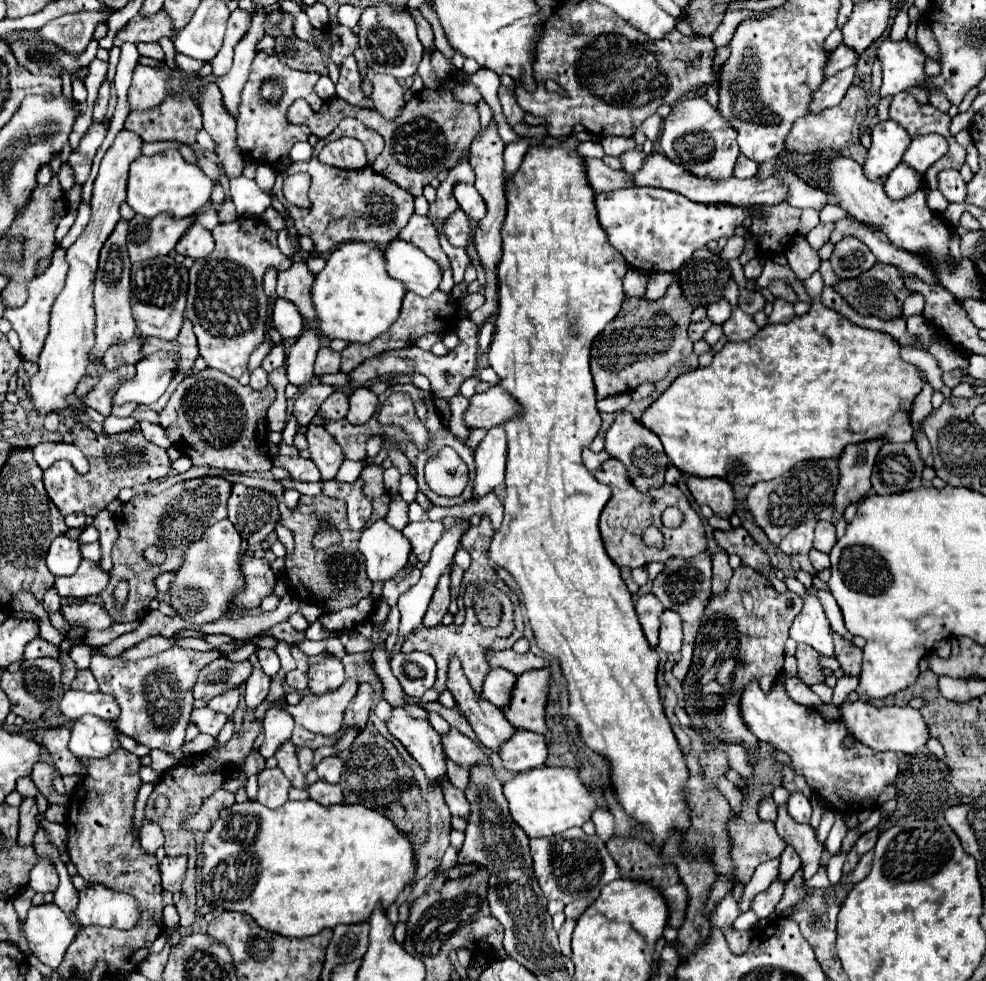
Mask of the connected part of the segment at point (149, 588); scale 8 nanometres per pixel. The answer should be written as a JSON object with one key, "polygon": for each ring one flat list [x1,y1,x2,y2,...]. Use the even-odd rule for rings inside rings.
{"polygon":[[206,476,206,478,178,482,158,496,138,494,124,504,124,520,116,518,120,538,112,548,114,566,110,570,110,584,106,590,112,594,118,582,124,580,128,582,130,592,122,608,116,606,114,596,110,596,104,606,106,610,110,610,116,622,134,622,148,614,148,604,158,594,152,580,162,572,174,572,178,564,182,564,182,552,186,552,186,544,190,544,190,528,192,528,192,540,196,540,198,536,202,536,204,528,226,518,226,502,230,498,230,488,232,484,222,476],[152,544,166,550,166,562,160,566,150,566,142,556,144,548]]}

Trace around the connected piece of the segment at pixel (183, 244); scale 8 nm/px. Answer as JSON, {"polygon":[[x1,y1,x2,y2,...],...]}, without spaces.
{"polygon":[[198,222,192,224,190,230,176,244,176,252,182,254,182,256,190,256,190,258,208,256,212,250,214,250,212,234]]}

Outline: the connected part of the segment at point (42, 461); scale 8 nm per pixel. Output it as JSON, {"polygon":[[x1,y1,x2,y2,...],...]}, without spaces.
{"polygon":[[42,442,32,452,34,452,34,460,38,462,38,466,42,470,50,468,56,460,66,458,66,460,72,462,72,466,76,468,76,472,80,472,80,474,88,472,88,460,84,458,84,454,74,444,66,444,66,442]]}

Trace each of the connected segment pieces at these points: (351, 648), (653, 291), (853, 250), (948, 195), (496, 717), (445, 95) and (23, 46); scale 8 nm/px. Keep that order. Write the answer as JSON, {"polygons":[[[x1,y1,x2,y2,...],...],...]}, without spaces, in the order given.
{"polygons":[[[364,636,350,638,350,640,344,644,344,650,346,650,348,654,352,654,352,652,368,652,368,650,372,650,372,642,370,642,368,638,364,638]],[[652,272,650,274,650,282,648,282,648,290,646,290,646,298,648,300,658,300,666,294,668,286,672,284,674,274,670,272]],[[844,238,836,244,830,264,840,280,850,280,870,270,876,264,876,256,858,238]],[[958,170,940,172,938,190,944,194,944,198,948,202,964,202,966,200,966,182,962,180]],[[456,660,450,662,450,692,456,698,460,712,478,734,478,740,492,752,500,752,500,746,510,740,516,728,504,718,500,708,484,698,474,696,474,690,470,688,470,684,466,684,462,666]],[[448,86,436,90,424,88,422,92,414,94,412,100,406,104,402,116,392,122,382,120,376,110,362,112,362,108,350,108,350,104,346,104,346,100,342,98,332,98,324,102,320,112,310,118,308,126,314,136,322,138,328,136,346,116,360,120,366,128,376,130,384,138,386,148,376,158,376,172,410,192,410,196,414,198,422,194,422,188,430,184,430,180,434,180,438,172,450,170,454,168,454,164,458,164,458,160,462,160,462,152,468,152,472,140,481,129,478,108,474,104,464,104,456,100,454,92]],[[26,30,22,32,20,40,10,42,10,48,16,62,32,74,62,76,62,72,68,72,70,76,76,76,96,58,98,44,92,40,84,52,70,54,56,44,44,42,36,30]]]}

